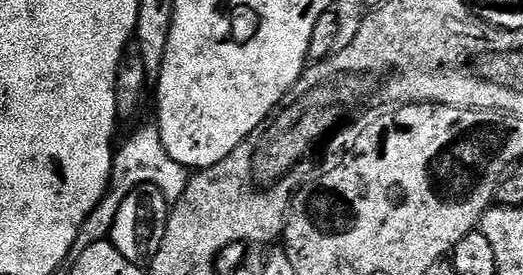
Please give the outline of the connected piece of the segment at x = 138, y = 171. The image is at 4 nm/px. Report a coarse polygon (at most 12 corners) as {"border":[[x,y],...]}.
{"border":[[155,124],[115,150],[108,190],[78,231],[72,257],[109,240],[139,185],[168,203],[189,170],[170,159]]}

